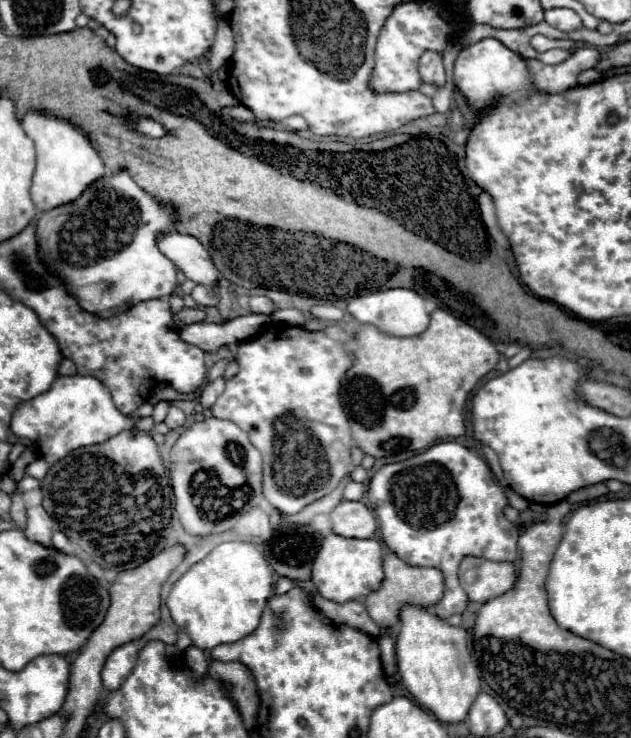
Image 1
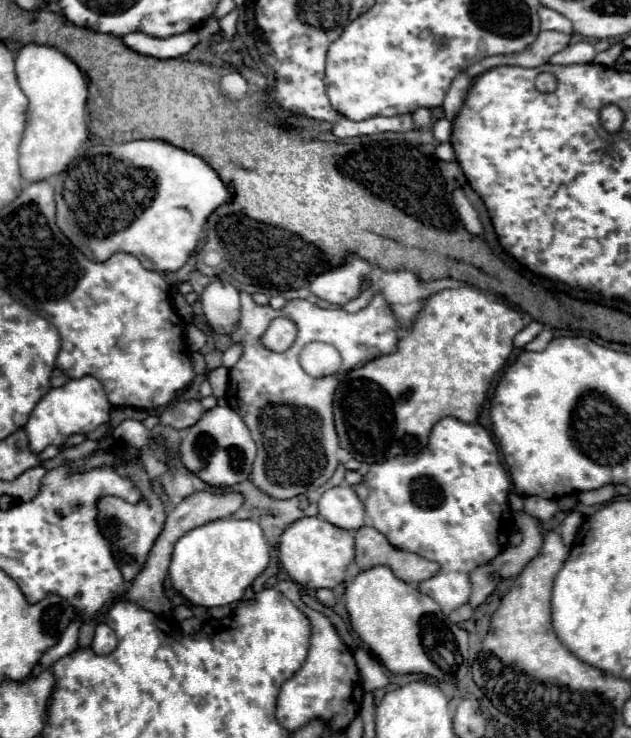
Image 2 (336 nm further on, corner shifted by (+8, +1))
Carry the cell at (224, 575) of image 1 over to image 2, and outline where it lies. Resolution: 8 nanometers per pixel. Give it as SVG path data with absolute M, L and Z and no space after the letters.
M218 519L204 527L188 531L172 551L170 581L190 603L202 607L222 607L240 601L250 583L266 569L270 561L268 541L256 521Z

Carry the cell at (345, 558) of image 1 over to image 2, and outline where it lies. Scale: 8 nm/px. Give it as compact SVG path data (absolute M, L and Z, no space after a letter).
M320 517L298 519L296 523L292 523L292 527L288 527L282 533L278 551L280 551L280 563L286 569L286 573L292 577L292 581L308 589L338 587L340 583L344 583L348 567L354 563L354 557L356 557L352 533Z

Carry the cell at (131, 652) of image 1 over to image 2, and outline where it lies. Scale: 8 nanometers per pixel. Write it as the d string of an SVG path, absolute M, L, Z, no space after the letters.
M100 623L96 627L96 633L94 633L92 651L96 655L108 655L108 653L114 651L114 647L116 647L116 635L114 635L114 631L106 623Z

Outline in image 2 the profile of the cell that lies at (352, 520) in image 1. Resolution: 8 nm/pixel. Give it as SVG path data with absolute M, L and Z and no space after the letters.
M340 485L324 491L318 503L318 511L322 519L340 529L356 531L366 523L364 505L350 485Z

